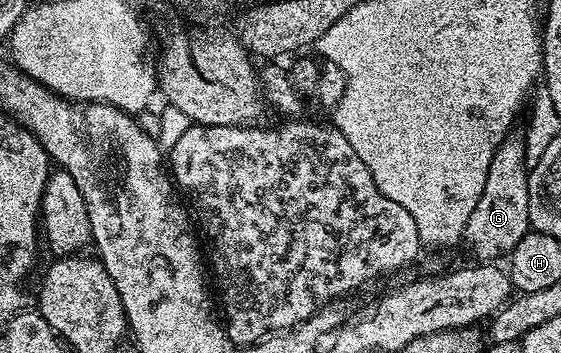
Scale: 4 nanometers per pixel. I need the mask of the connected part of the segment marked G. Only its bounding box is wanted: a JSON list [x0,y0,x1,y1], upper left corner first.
[464,134,531,262]

